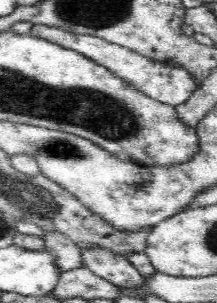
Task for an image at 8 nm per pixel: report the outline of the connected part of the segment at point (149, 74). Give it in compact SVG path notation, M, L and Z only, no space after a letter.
M33 25L30 34L38 38L43 38L48 42L53 42L58 46L62 46L62 48L75 50L86 58L91 58L94 62L110 69L116 76L129 82L129 85L133 86L136 90L143 92L146 96L162 104L168 104L174 107L179 104L184 104L198 88L198 84L195 83L193 76L188 74L181 64L178 63L178 66L166 66L164 60L146 58L123 46L110 44L103 38L98 38L97 36L74 34L55 26L46 25Z

